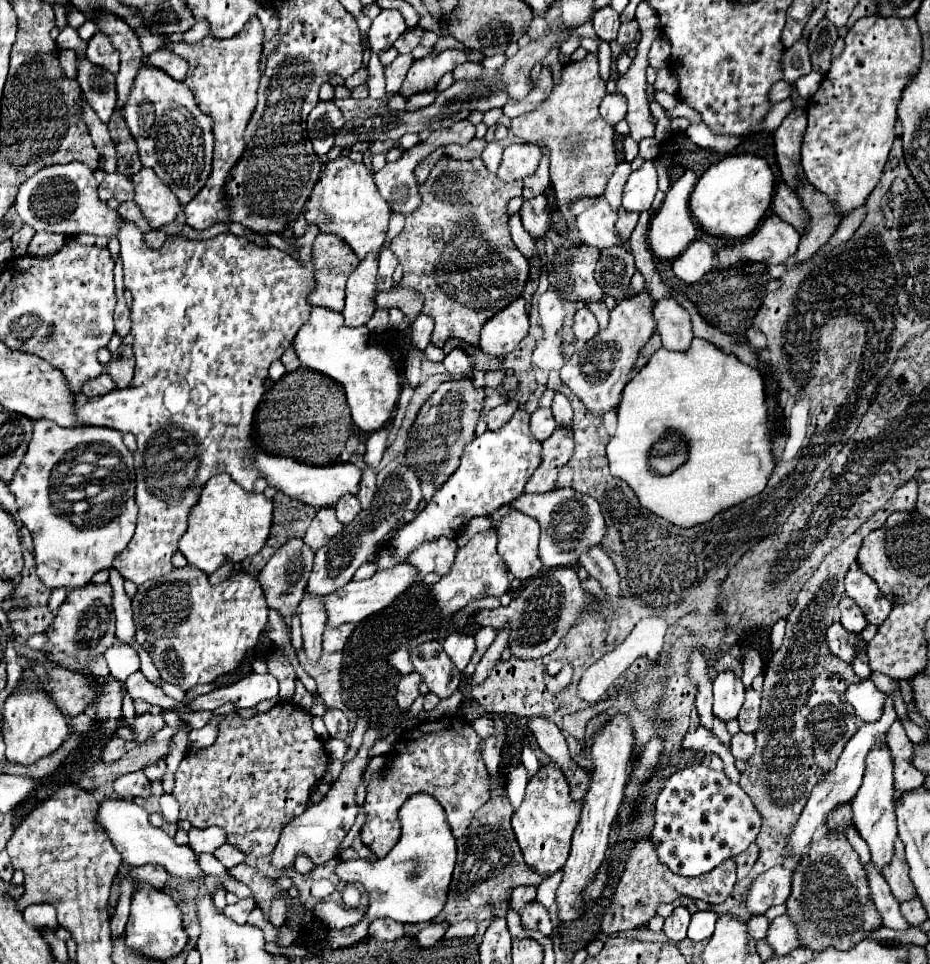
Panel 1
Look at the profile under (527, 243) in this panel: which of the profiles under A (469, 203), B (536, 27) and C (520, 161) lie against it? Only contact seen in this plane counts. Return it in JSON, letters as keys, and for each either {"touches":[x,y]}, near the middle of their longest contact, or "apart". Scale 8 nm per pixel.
{"A":{"touches":[513,241]},"B":"apart","C":"apart"}

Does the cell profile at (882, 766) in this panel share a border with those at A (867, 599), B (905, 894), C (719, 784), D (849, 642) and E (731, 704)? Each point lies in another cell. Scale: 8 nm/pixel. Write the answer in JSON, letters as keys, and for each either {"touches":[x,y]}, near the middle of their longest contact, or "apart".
{"A":"apart","B":{"touches":[892,858]},"C":"apart","D":"apart","E":"apart"}

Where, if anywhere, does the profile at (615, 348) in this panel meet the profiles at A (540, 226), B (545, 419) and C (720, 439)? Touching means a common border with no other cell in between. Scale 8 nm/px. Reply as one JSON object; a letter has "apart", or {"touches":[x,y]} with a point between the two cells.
{"A":"apart","B":"apart","C":{"touches":[623,389]}}

